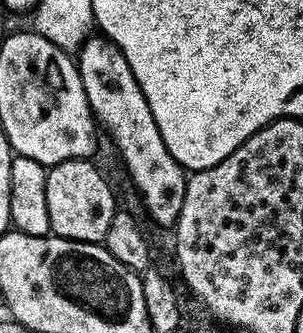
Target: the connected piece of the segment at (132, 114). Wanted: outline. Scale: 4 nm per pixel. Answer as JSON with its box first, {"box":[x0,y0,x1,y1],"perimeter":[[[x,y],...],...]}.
{"box":[77,35,188,226],"perimeter":[[[92,35],[79,46],[77,50],[77,64],[81,83],[85,87],[87,102],[91,112],[95,114],[95,120],[100,126],[107,128],[109,136],[115,140],[119,153],[123,156],[123,165],[147,208],[147,213],[159,225],[174,226],[175,220],[181,215],[181,203],[185,203],[185,187],[188,174],[182,165],[169,155],[169,147],[165,147],[165,139],[161,139],[161,131],[157,127],[157,119],[153,119],[153,111],[149,111],[149,103],[125,59],[125,55],[108,37]]]}

